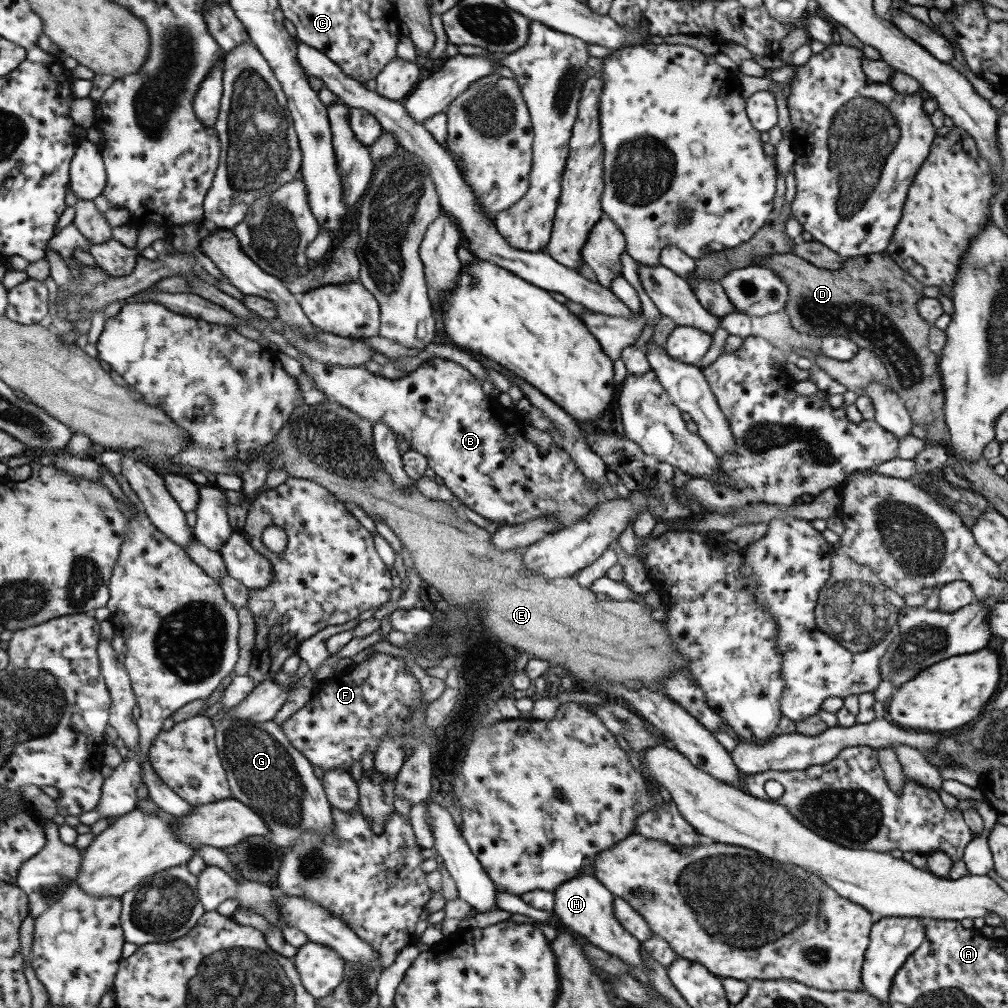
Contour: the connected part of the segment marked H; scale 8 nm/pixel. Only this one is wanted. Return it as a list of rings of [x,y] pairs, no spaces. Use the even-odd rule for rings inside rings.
[[[576,875],[559,883],[552,893],[554,906],[551,912],[557,916],[561,925],[577,935],[579,939],[586,939],[589,944],[624,962],[630,968],[630,975],[637,982],[653,987],[650,986],[648,968],[640,955],[640,942],[614,917],[613,900],[615,898],[593,875]]]

